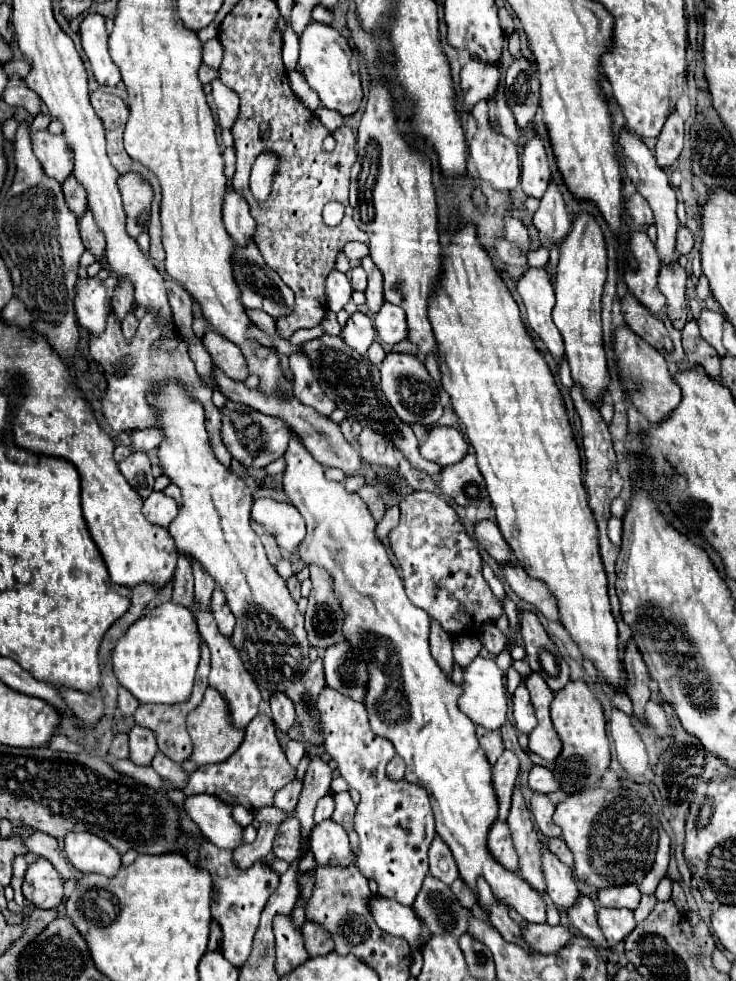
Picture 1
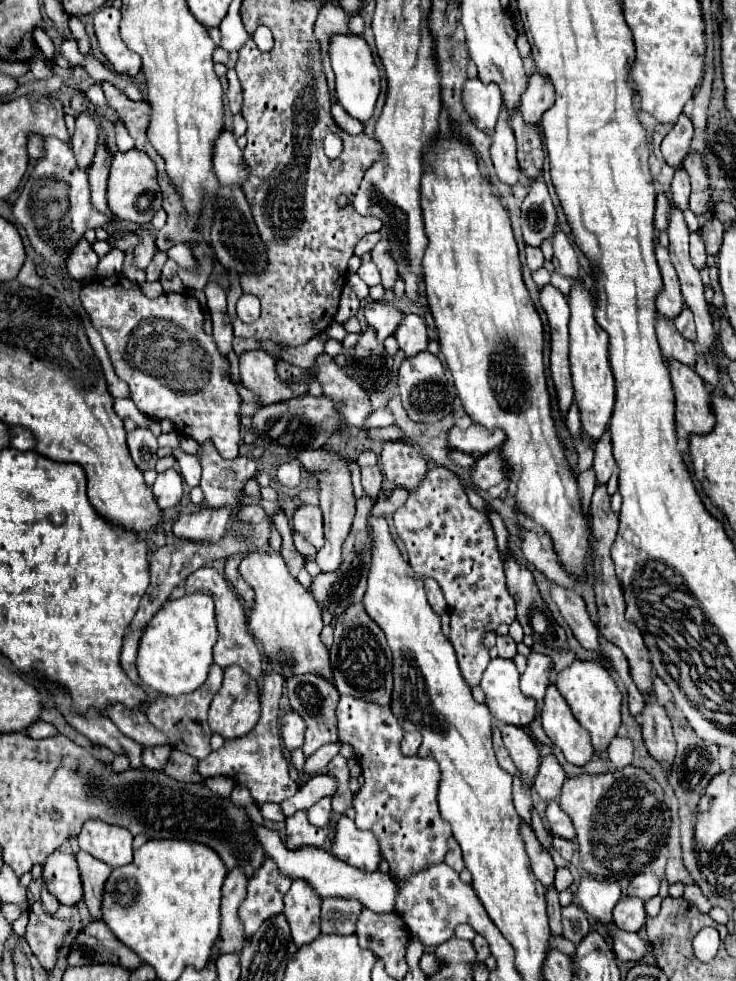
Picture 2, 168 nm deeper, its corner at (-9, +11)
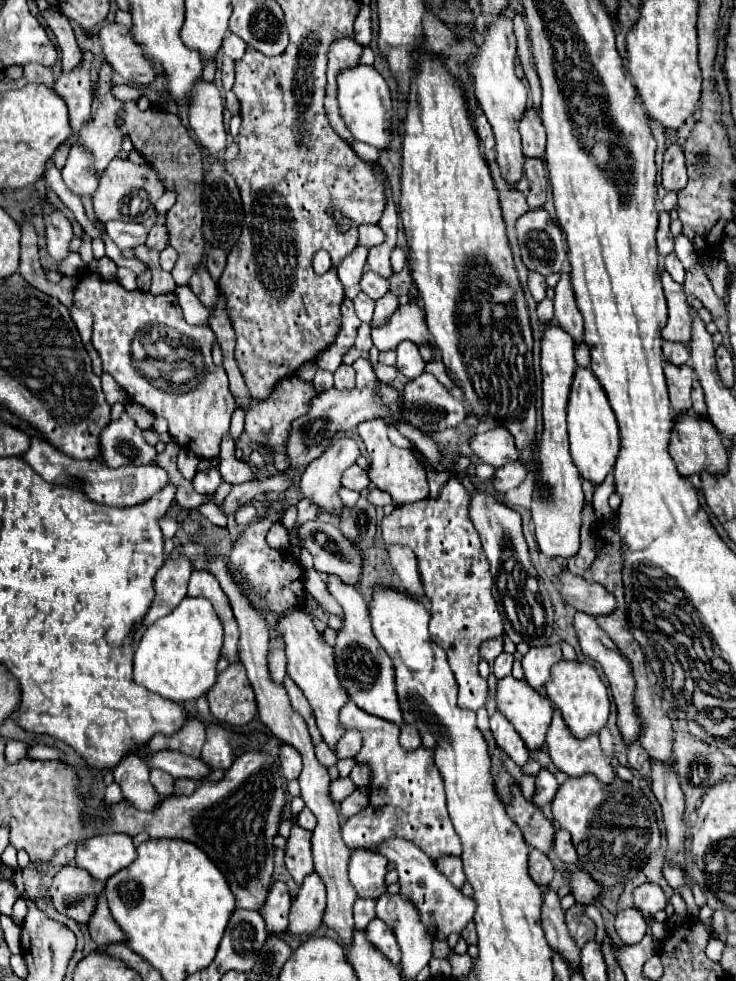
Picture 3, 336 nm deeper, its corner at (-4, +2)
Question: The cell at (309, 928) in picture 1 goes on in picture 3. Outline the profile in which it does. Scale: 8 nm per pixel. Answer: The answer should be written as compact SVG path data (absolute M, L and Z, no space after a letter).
M357 899L355 901L355 927L365 929L369 921L375 919L375 901L373 899Z

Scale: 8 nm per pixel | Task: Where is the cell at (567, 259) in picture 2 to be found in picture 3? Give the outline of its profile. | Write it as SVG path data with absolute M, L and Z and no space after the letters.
M561 273L561 281L555 287L555 323L571 335L575 345L583 343L583 317L575 305L571 279L567 273Z

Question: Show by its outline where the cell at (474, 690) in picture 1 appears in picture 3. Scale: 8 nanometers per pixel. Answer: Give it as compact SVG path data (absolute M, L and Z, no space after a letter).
M505 677L497 681L497 709L515 725L517 733L525 741L529 751L541 749L545 745L547 729L551 725L551 715L553 715L553 703L547 697L541 697L527 681L519 681L515 677Z

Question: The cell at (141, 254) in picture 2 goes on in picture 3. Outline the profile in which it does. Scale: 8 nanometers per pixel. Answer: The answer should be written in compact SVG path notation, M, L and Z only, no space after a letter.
M155 223L149 231L149 237L147 237L147 247L151 249L157 249L157 251L163 251L167 245L169 245L169 229L165 223Z

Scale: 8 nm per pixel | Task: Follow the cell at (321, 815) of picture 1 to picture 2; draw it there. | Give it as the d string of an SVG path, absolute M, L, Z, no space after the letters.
M322 798L320 802L316 802L310 810L308 810L308 818L314 826L320 826L320 828L326 828L328 822L334 818L334 812L332 812L332 806L330 806L330 798Z

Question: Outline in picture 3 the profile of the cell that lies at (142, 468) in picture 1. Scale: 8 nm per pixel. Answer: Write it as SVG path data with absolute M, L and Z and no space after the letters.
M127 413L109 421L99 435L99 457L107 467L147 465L155 455L155 447L145 441L143 431Z

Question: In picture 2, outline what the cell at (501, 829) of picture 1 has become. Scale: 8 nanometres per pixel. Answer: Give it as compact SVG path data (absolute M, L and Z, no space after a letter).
M522 822L520 824L520 834L524 838L524 846L526 846L526 854L532 862L532 870L536 874L536 878L544 884L544 886L552 886L554 884L554 872L556 872L556 866L554 866L554 860L552 856L544 850L544 846L538 842L538 838L534 836L534 830Z

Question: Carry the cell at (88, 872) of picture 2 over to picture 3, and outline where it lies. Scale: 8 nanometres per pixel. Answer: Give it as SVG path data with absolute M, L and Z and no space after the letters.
M101 895L99 901L97 901L97 909L95 909L95 913L93 913L91 921L89 921L89 933L91 933L91 939L99 947L127 941L127 935L123 933L123 929L115 923L115 919L109 913L105 895Z

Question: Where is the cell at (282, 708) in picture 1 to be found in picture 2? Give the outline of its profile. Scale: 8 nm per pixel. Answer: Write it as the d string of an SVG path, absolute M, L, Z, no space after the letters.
M288 710L282 720L280 720L280 728L282 728L282 740L284 740L284 748L286 750L296 750L304 744L304 720L298 712Z

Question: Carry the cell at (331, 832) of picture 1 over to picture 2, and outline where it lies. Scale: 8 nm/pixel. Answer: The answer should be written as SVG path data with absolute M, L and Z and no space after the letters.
M340 816L334 822L334 836L330 840L328 852L334 858L344 860L364 872L374 872L382 860L376 838L372 838L370 832L356 828L348 816Z

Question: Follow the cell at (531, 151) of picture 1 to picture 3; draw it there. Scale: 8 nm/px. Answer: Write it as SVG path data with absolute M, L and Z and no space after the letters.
M545 209L521 215L517 221L517 237L523 263L529 271L541 273L543 277L561 271L567 259L563 231Z

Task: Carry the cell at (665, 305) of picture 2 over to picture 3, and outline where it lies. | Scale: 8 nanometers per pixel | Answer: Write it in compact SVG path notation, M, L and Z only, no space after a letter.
M663 273L661 281L663 281L663 291L665 291L665 299L667 299L667 309L669 309L669 319L667 319L667 325L663 327L663 339L683 343L689 347L691 313L689 313L687 295L685 295L683 287L671 279L669 273Z

